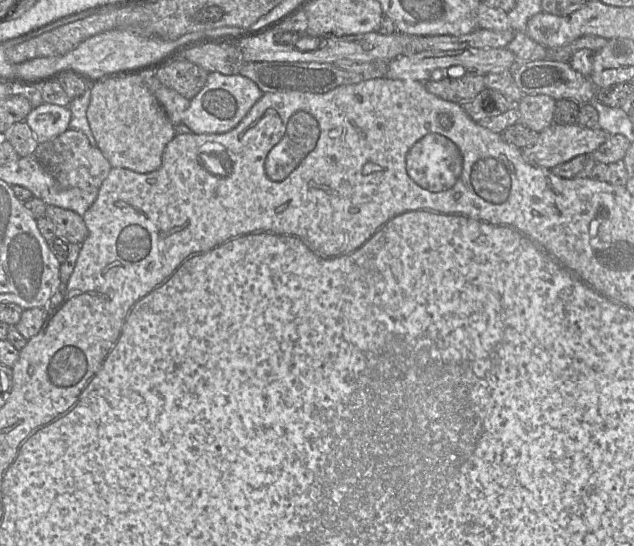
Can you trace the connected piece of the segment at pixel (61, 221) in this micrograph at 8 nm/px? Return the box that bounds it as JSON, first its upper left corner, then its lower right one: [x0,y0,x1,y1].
[46,205,88,245]

